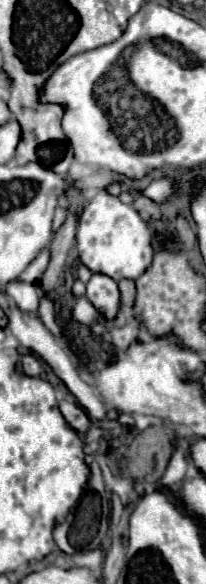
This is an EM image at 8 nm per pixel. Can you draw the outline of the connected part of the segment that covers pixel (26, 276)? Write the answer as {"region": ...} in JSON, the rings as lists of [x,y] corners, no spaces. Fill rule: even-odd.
{"region":[[[46,248],[44,252],[40,252],[40,256],[38,256],[16,280],[20,280],[20,282],[30,282],[30,284],[36,282],[36,280],[44,274],[48,262],[50,262],[50,252],[48,252],[48,248]]]}

